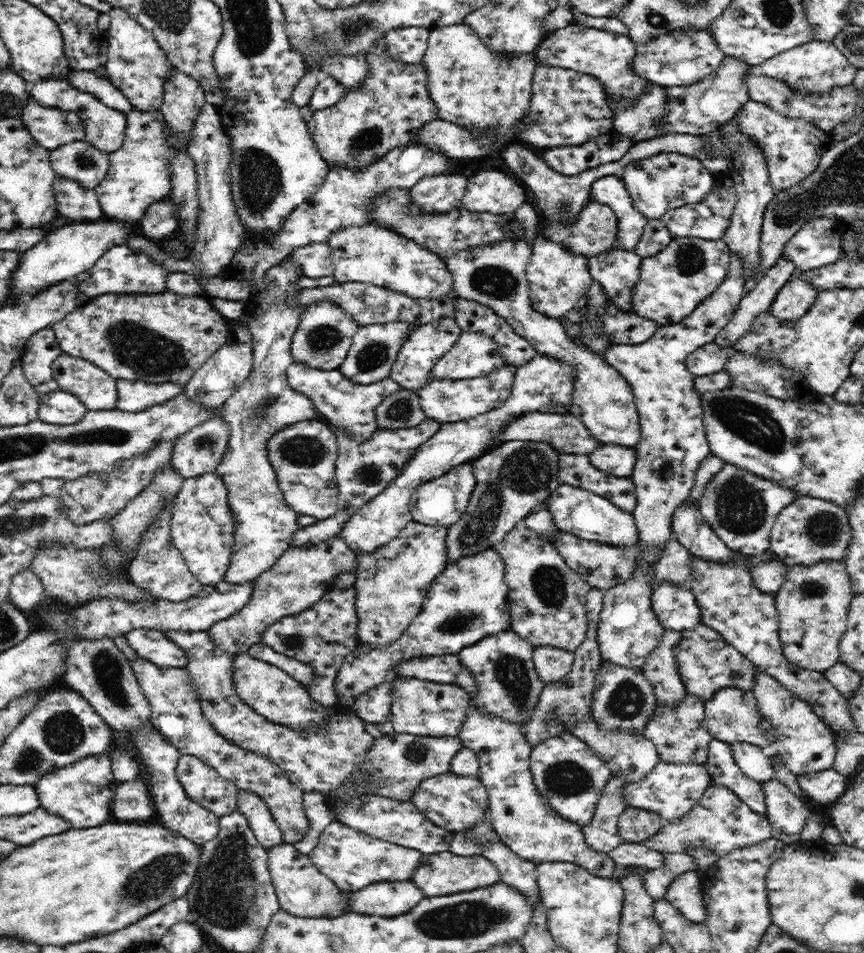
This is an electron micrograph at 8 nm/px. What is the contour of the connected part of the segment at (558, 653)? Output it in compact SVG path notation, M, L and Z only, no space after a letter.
M551 644L533 645L533 659L536 669L546 682L556 682L570 672L575 654L568 649Z

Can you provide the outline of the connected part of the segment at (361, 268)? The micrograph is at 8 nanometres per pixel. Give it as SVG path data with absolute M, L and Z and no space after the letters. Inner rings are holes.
M371 221L344 225L344 228L334 230L328 236L326 244L333 257L333 275L339 283L354 281L386 285L387 288L406 292L416 298L444 296L454 292L451 276L444 269L438 254L384 225L376 225Z

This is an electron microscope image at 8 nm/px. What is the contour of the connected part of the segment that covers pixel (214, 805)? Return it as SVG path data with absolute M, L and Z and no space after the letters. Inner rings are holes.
M181 755L175 772L178 784L194 804L200 804L218 816L237 808L238 788L197 756Z

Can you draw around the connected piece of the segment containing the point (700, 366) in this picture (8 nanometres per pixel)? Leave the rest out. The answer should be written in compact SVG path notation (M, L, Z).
M717 339L691 352L686 365L690 373L697 377L716 374L725 370L734 356L737 356L735 348Z

